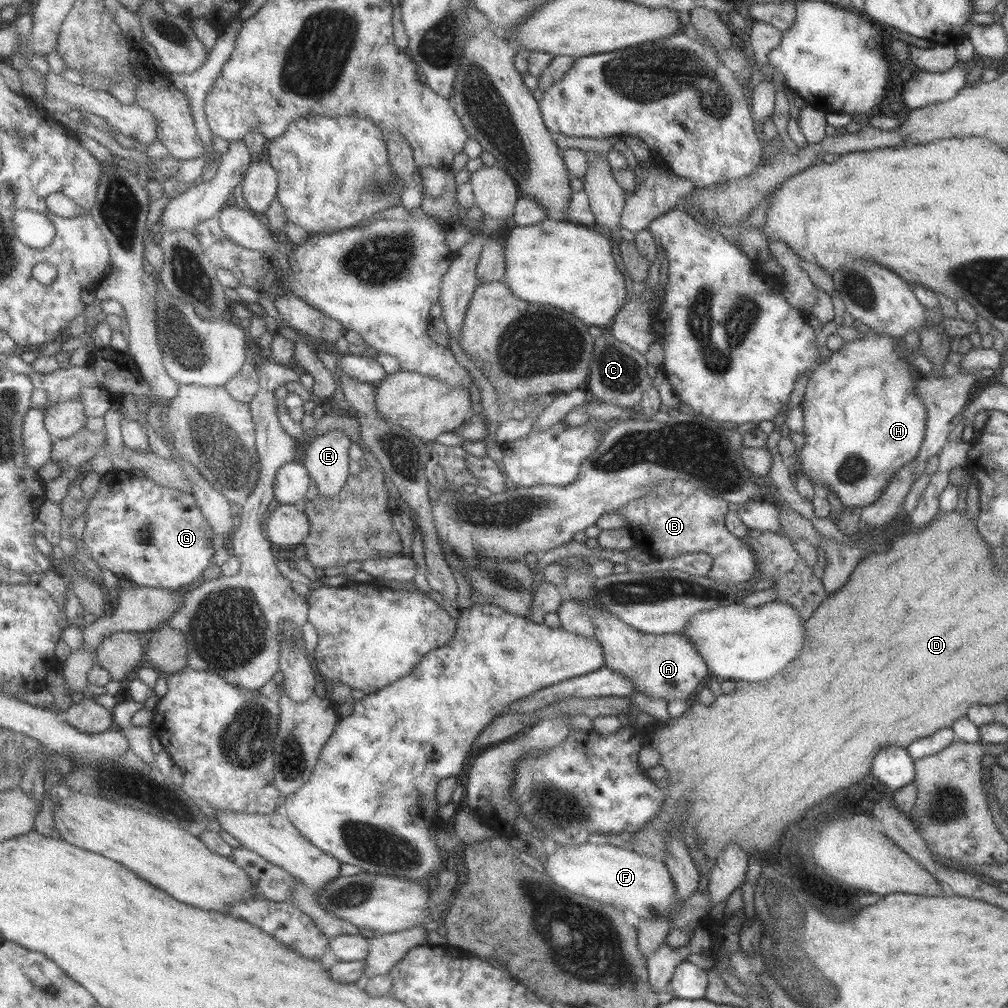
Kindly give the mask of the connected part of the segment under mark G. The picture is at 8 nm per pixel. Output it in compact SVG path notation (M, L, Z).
M113 469L101 478L85 515L82 540L87 550L100 567L110 570L123 583L178 590L181 586L196 585L205 570L211 566L215 554L211 541L217 534L193 493L167 488L147 476L139 477L138 471Z

